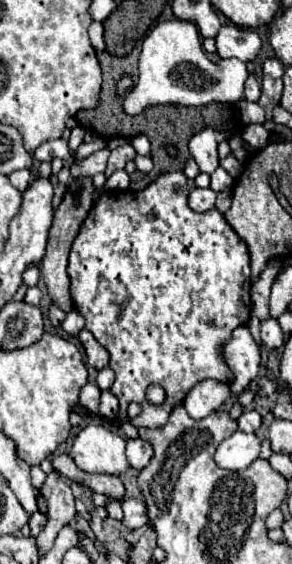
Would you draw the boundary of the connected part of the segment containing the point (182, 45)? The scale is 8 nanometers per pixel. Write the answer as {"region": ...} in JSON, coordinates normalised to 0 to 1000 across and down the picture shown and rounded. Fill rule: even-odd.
{"region":[[[555,37],[541,41],[486,76],[486,98],[473,115],[473,147],[438,161],[425,176],[425,193],[445,204],[486,200],[493,190],[534,183],[603,183],[603,186],[719,186],[733,183],[815,183],[836,165],[836,144],[849,122],[822,105],[753,105],[726,112],[692,83],[692,66],[651,37]]]}

